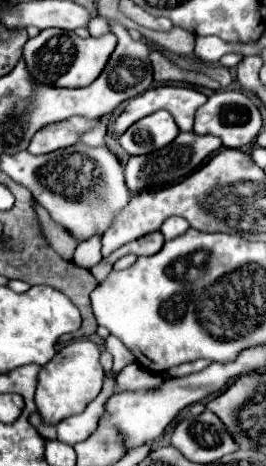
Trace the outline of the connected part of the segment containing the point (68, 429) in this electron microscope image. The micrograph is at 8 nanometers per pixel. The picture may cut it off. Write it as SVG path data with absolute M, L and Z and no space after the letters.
M109 375L105 381L107 383L105 383L103 391L99 393L99 397L93 403L89 403L83 413L67 417L57 425L57 439L59 441L75 445L75 443L91 437L91 433L97 429L105 401L115 393L115 375Z

